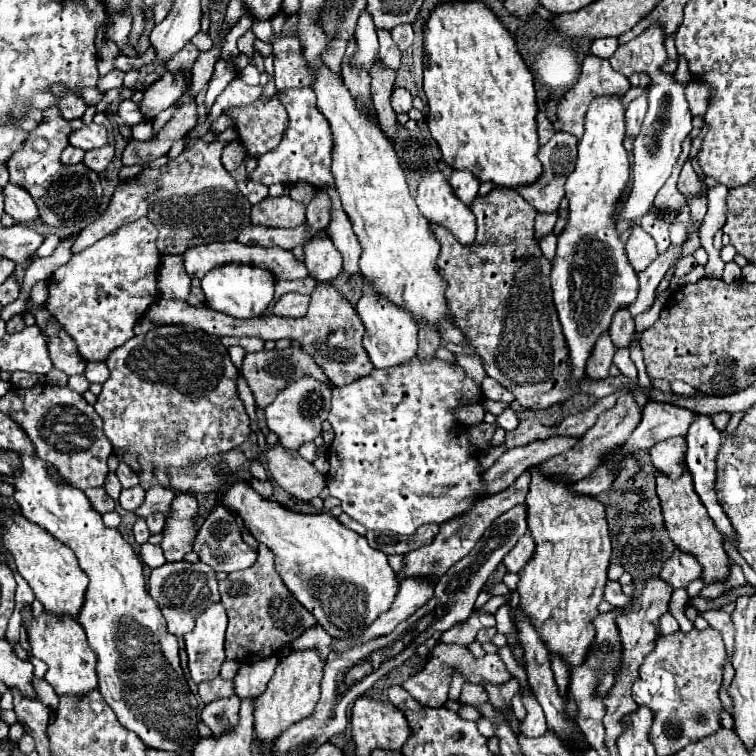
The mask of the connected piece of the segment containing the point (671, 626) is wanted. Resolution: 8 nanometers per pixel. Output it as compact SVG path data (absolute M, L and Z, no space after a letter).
M664 614L664 616L660 618L660 634L672 634L672 632L676 632L676 630L678 630L676 618L674 618L672 614Z

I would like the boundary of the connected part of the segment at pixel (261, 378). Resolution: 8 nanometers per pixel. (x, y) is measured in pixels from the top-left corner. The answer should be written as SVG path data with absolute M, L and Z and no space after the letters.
M288 346L284 350L260 350L254 354L246 354L244 364L242 364L242 374L250 386L250 390L254 392L256 398L256 406L262 410L266 408L280 390L284 390L290 382L304 378L304 376L312 376L318 382L326 382L332 388L332 382L326 378L326 374L322 372L322 368L314 362L314 358L310 354L306 354L300 346Z

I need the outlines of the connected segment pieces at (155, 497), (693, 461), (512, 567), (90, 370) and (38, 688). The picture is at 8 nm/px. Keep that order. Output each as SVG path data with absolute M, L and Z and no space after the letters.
M152 486L146 490L146 498L138 510L134 510L136 516L146 518L150 514L168 514L170 512L170 502L174 500L174 492L164 486Z
M696 414L694 422L690 424L688 428L688 434L686 434L686 440L688 440L688 452L686 452L686 466L688 466L688 472L692 476L692 482L694 482L694 490L696 494L700 496L700 502L706 506L710 518L714 520L714 524L718 526L718 530L722 534L726 534L730 538L730 542L734 544L734 530L730 526L730 520L726 518L722 506L718 504L716 500L716 494L714 494L714 478L716 478L716 454L718 454L718 446L722 442L722 434L720 430L714 426L712 418L710 416L702 416L702 414Z
M524 534L516 542L516 546L508 552L508 556L504 558L504 566L508 568L508 572L520 572L532 560L534 546L536 546L536 542L534 542L532 534Z
M88 362L88 366L86 366L86 378L88 378L90 382L104 384L104 382L110 378L108 366L106 366L106 364L92 364L92 362Z
M34 678L32 688L34 688L38 700L40 700L42 704L46 704L46 708L50 708L52 712L58 710L58 694L52 690L52 686L50 686L44 678Z

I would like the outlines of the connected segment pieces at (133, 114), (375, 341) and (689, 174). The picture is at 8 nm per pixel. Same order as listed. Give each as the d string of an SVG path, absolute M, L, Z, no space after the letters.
M122 100L118 106L118 116L126 122L126 126L136 126L138 122L142 122L142 112L138 110L138 106L132 100Z
M362 280L362 298L356 304L356 312L366 328L364 332L364 350L368 352L370 362L374 364L374 368L384 368L384 366L396 366L402 364L406 360L410 360L412 356L416 356L418 350L418 324L414 322L414 316L404 310L402 306L386 300L374 286L370 280Z
M690 160L686 161L683 165L678 178L678 190L684 194L686 200L690 200L692 196L698 196L702 194L702 180L696 176L696 172L692 170L692 164Z

